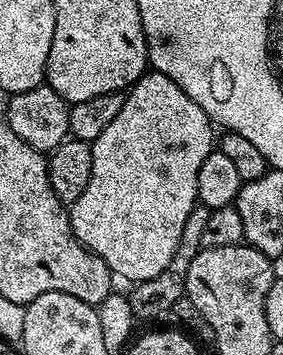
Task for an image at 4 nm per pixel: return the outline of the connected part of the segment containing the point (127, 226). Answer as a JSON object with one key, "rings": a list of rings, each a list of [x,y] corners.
{"rings":[[[149,69],[127,88],[121,111],[91,144],[90,185],[78,201],[70,204],[74,237],[86,250],[102,257],[113,276],[121,275],[135,285],[158,277],[172,264],[182,229],[186,229],[186,217],[198,206],[198,169],[214,149],[212,130],[214,124],[207,113],[162,73]]]}

